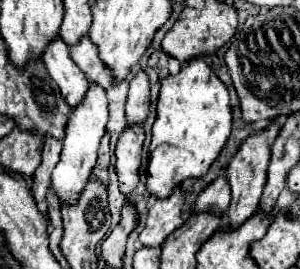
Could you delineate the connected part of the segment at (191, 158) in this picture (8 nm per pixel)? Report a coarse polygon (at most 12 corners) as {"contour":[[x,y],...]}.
{"contour":[[203,58],[161,80],[149,194],[201,178],[229,138]]}

